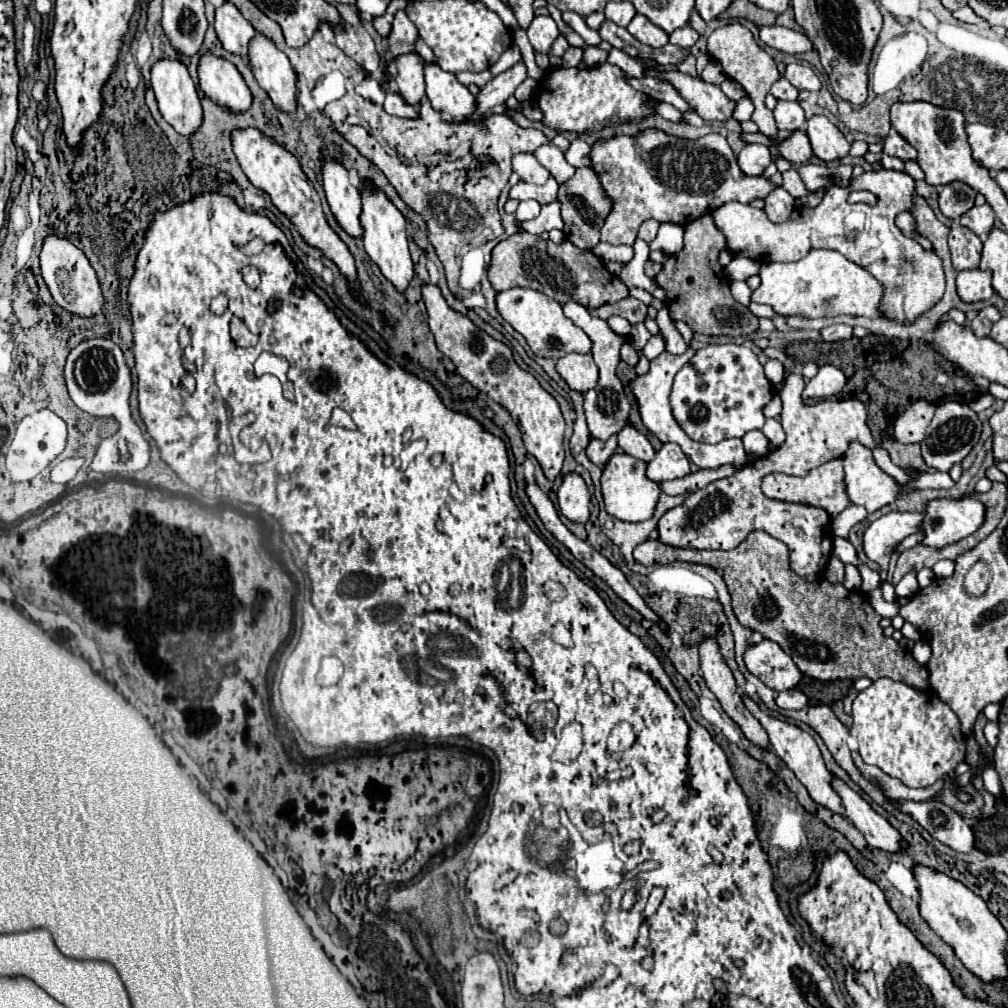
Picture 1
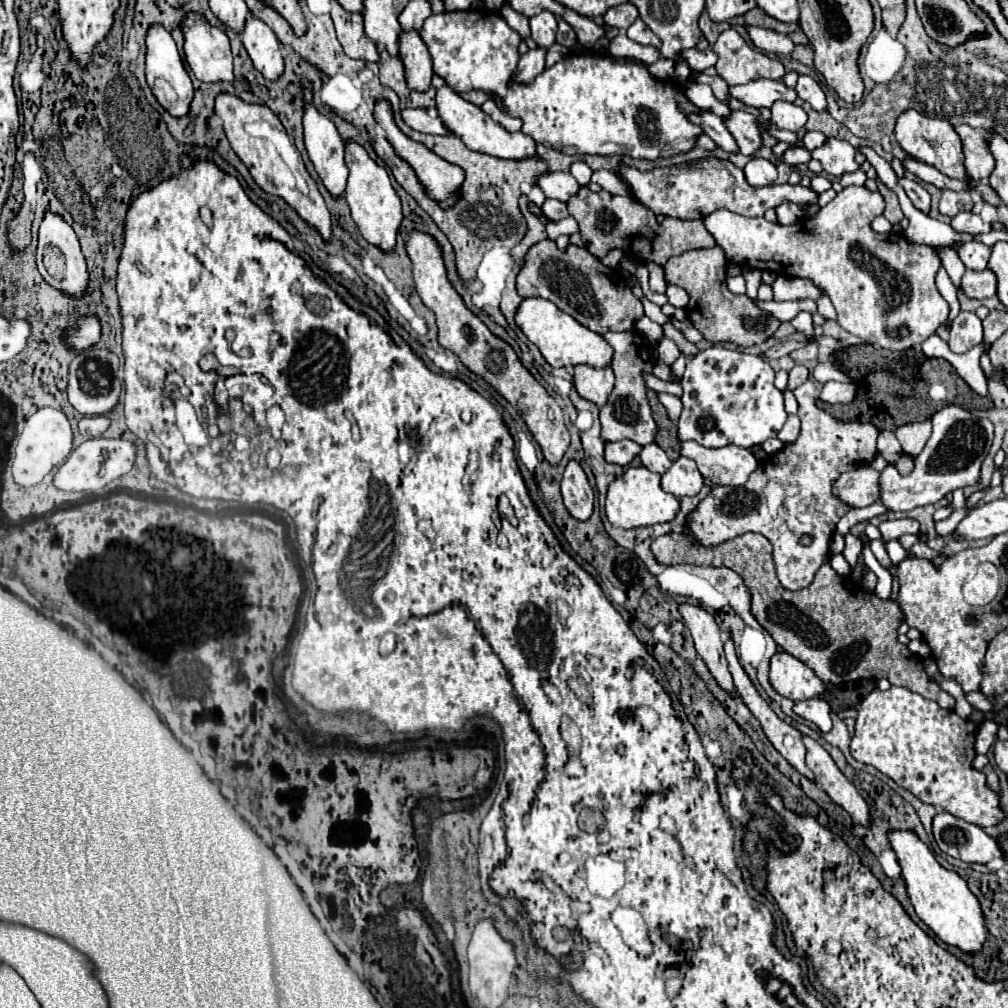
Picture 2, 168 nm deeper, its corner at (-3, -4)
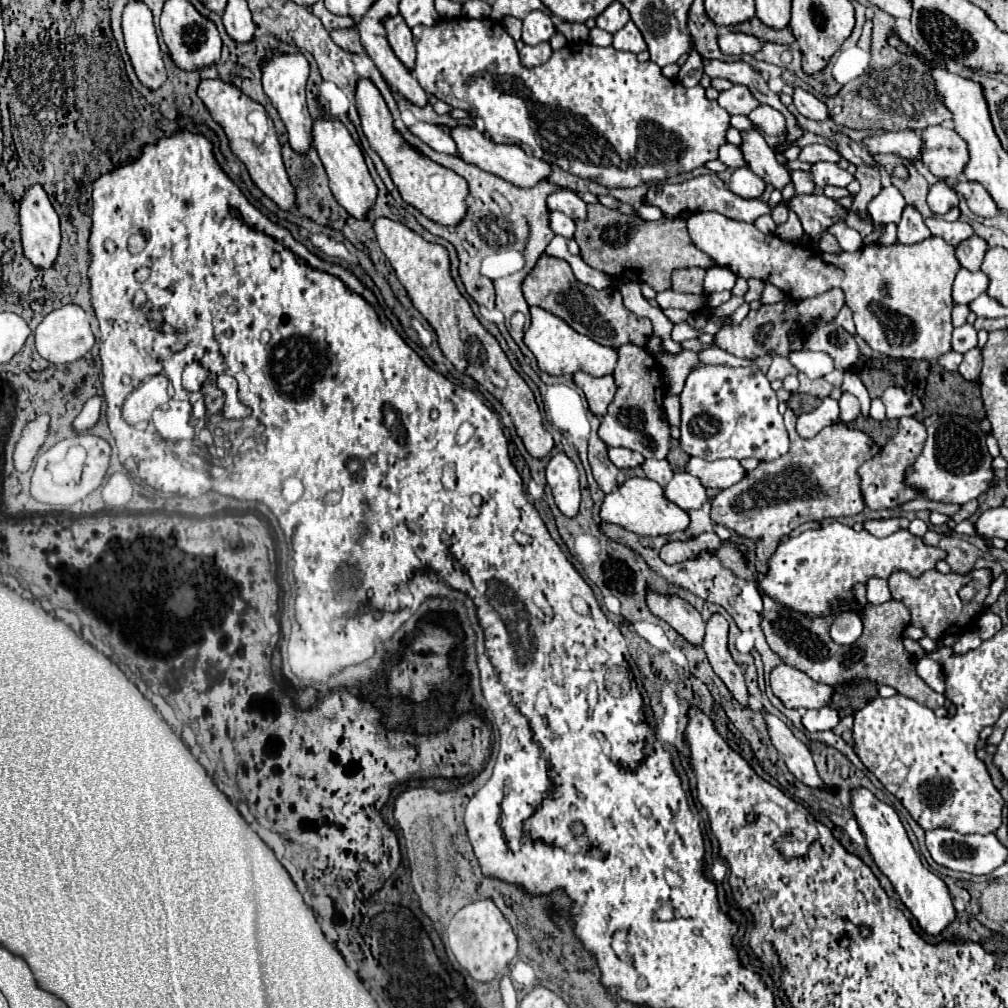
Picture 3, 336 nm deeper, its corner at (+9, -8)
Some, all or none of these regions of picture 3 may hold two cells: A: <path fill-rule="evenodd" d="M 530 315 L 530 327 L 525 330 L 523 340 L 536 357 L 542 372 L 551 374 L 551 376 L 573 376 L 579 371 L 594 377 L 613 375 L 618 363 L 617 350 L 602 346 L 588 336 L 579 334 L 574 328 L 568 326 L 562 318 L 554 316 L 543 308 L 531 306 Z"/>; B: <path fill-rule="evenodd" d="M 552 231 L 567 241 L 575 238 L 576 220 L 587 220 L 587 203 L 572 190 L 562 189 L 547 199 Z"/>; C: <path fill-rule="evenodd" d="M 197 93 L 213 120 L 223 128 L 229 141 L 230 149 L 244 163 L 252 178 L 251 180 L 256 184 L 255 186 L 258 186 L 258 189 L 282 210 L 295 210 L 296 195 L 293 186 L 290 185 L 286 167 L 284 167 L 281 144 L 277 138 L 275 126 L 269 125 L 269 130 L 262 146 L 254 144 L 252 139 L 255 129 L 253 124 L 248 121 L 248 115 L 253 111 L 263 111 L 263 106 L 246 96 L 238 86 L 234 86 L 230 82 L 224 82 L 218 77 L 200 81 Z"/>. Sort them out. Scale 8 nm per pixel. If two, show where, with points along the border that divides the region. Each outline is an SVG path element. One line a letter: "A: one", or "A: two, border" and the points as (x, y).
A: one
B: two, border (550, 211), (562, 211), (575, 220)
C: one

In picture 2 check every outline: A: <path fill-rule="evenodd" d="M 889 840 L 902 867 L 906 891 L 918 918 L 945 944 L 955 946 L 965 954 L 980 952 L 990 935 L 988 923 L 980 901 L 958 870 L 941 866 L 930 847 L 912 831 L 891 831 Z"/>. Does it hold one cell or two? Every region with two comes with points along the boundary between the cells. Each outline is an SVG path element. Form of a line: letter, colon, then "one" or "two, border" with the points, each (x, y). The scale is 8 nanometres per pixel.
A: one

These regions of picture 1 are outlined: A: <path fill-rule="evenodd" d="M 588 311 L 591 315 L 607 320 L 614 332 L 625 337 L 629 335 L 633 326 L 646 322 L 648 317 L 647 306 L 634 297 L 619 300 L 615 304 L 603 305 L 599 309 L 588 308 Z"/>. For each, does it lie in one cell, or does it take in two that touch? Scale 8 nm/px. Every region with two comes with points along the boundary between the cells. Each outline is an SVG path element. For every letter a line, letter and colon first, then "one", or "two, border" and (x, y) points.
A: two, border (606, 319), (611, 314), (621, 315), (631, 327)

